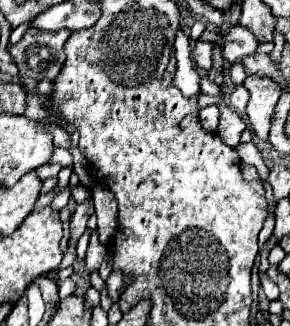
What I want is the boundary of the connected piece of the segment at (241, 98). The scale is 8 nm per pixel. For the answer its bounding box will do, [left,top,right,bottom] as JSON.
[230,86,248,116]

